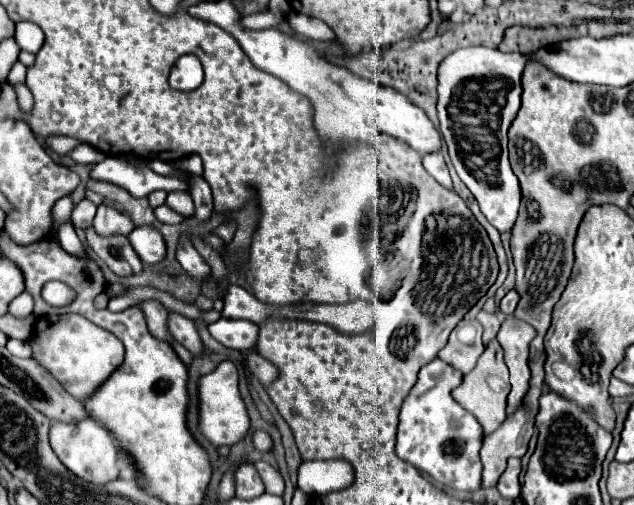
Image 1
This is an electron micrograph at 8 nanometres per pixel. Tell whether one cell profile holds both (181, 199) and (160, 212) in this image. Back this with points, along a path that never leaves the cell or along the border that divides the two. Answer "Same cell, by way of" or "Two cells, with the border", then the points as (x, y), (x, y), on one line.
Two cells, with the border (166, 203), (172, 210), (179, 212), (180, 214), (182, 214), (182, 216), (185, 217)

